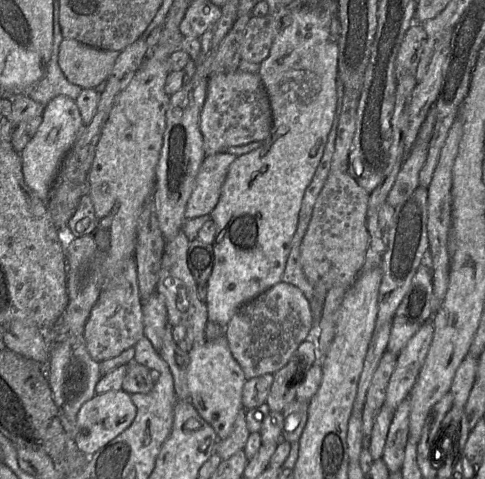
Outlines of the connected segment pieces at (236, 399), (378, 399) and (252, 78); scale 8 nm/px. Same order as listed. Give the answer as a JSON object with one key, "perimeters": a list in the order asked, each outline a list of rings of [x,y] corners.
{"perimeters":[[[[225,335],[206,341],[203,345],[192,346],[188,356],[187,383],[190,401],[200,416],[212,426],[218,441],[225,439],[230,435],[237,415],[244,409],[242,390],[247,381],[244,372],[233,357]]],[[[386,351],[374,372],[366,399],[362,408],[362,432],[365,445],[369,439],[375,419],[385,404],[386,390],[392,372],[395,369],[397,355]]],[[[242,72],[210,75],[207,95],[200,113],[200,131],[206,155],[225,152],[226,148],[265,141],[272,129],[269,98],[258,73]]]]}

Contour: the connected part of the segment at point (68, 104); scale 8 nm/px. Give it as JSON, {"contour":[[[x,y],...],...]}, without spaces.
{"contour":[[[65,95],[54,97],[45,106],[43,121],[34,137],[20,153],[26,185],[46,202],[62,161],[74,146],[80,130],[85,126],[76,101]]]}

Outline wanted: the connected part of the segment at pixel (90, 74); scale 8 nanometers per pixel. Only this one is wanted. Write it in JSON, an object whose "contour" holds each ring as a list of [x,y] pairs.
{"contour":[[[64,38],[59,50],[59,65],[66,78],[82,88],[95,88],[107,80],[120,52],[104,50]]]}

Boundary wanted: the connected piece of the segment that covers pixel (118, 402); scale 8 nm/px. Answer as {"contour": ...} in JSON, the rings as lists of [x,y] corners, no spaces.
{"contour":[[[108,391],[96,394],[85,402],[77,415],[76,444],[83,454],[93,455],[116,436],[127,429],[136,417],[136,406],[131,400],[131,394],[123,391]]]}

